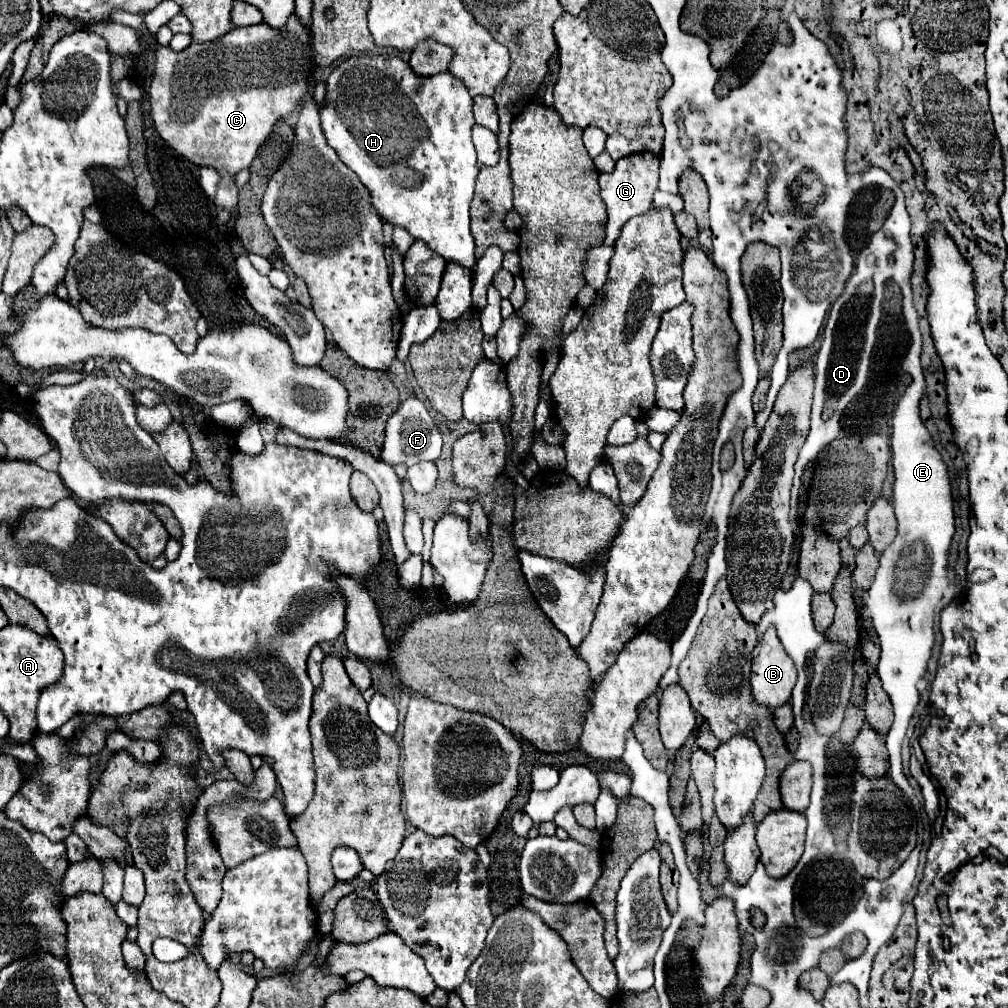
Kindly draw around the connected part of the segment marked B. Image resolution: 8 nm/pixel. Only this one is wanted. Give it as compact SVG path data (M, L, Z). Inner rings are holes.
M772 627L766 629L762 641L756 645L756 649L752 653L750 683L752 683L752 695L760 705L776 709L778 705L784 705L786 701L790 701L792 687L796 685L796 665L788 657L788 653L784 653L784 647L780 645L780 639L776 635L776 629L772 629Z

